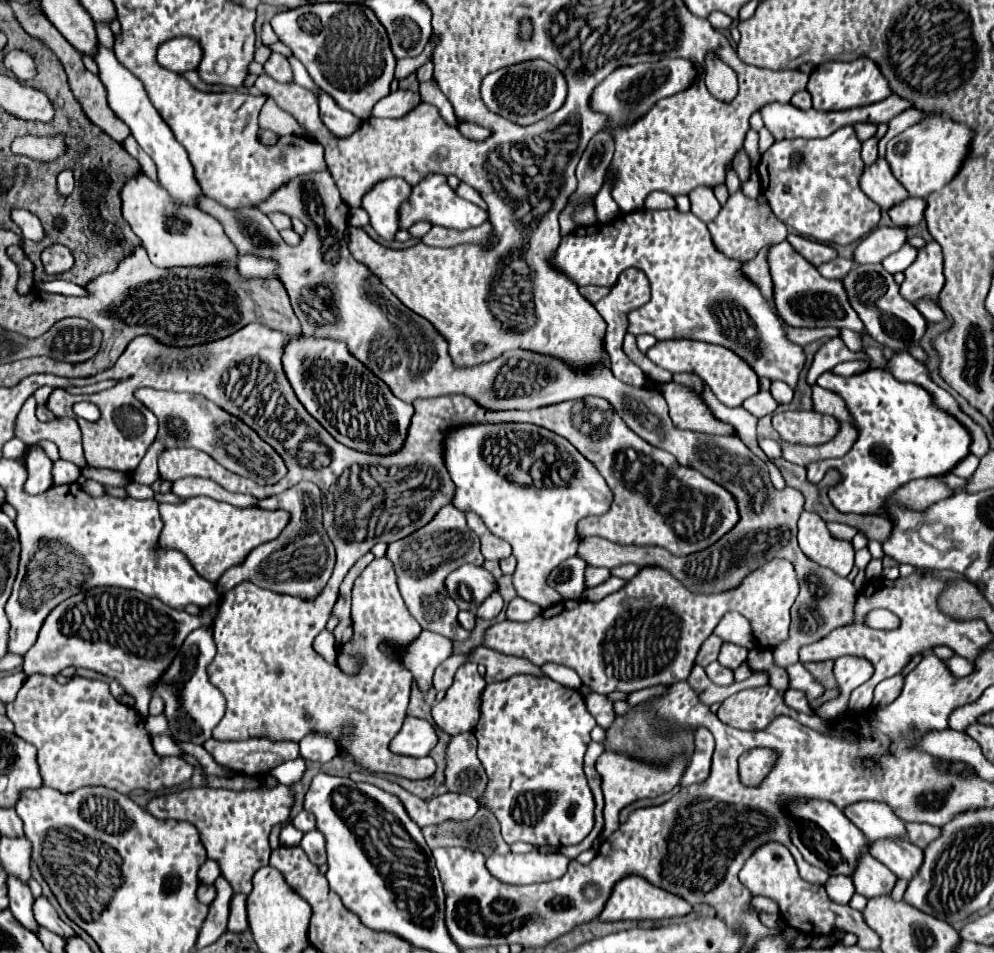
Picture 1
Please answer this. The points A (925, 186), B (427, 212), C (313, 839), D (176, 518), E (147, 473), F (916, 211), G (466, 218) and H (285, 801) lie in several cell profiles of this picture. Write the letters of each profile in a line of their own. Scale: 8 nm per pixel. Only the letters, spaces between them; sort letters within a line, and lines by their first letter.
A
B G
C
D
E
F
H

